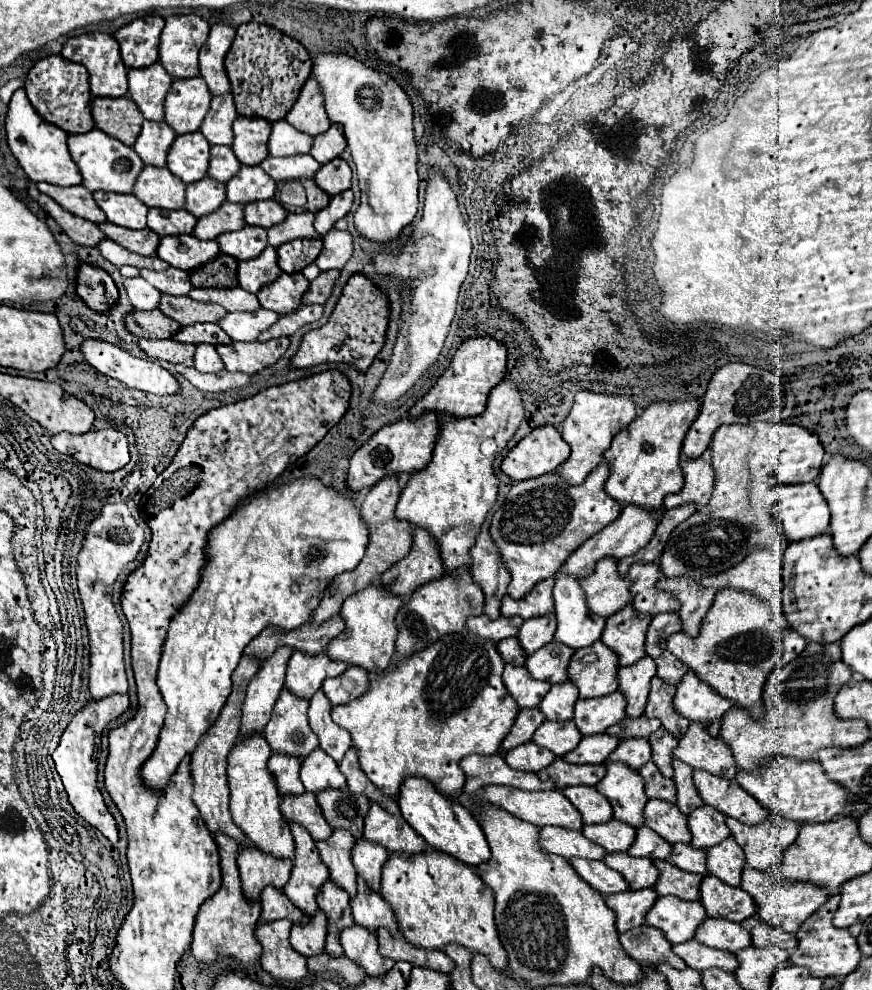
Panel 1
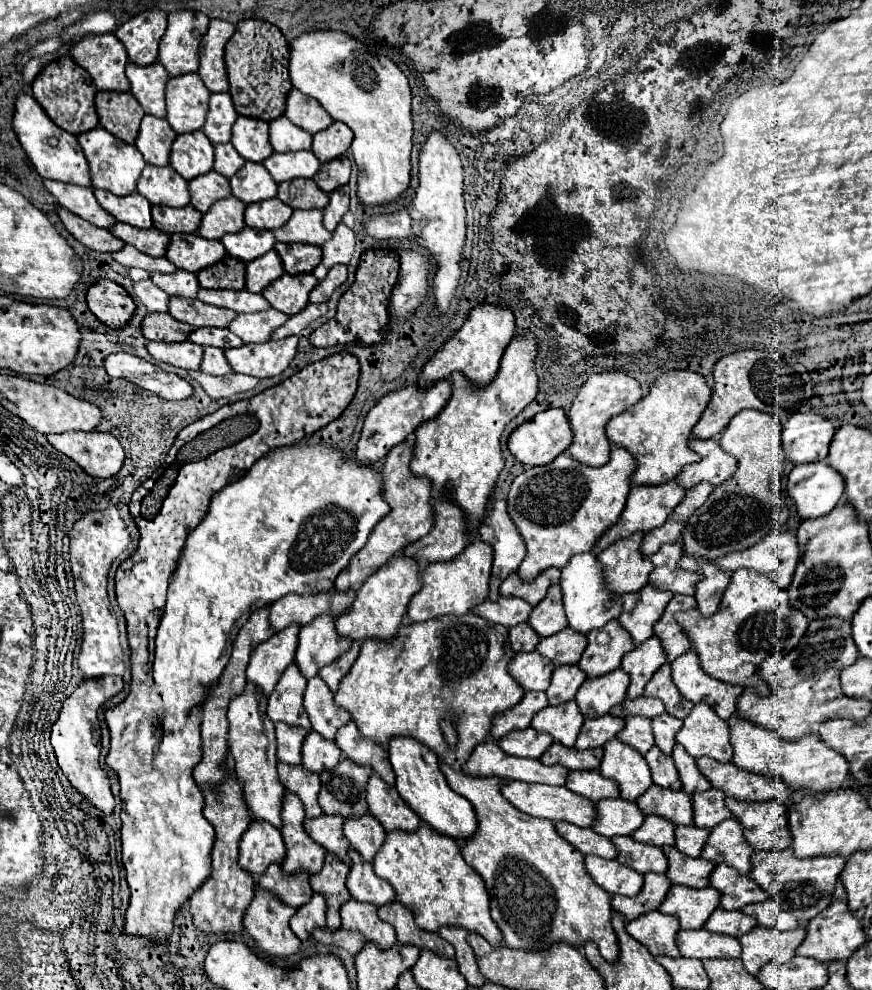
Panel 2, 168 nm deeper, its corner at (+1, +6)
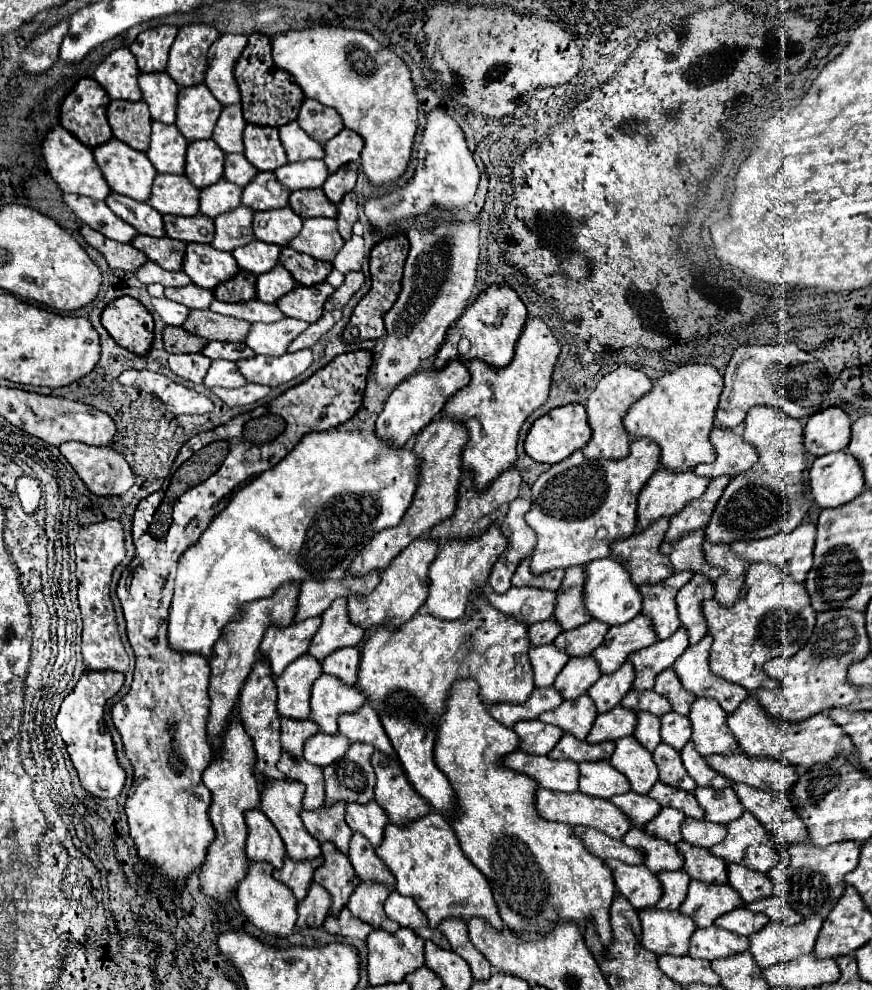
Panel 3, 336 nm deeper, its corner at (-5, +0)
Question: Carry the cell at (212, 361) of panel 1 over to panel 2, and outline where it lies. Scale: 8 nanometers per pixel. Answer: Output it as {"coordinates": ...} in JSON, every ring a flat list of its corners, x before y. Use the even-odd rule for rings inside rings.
{"coordinates":[[205,346,205,354,203,354,203,362,201,362,201,370,205,374,213,374,213,376,223,376,227,372,231,372,229,362,225,362,223,350,217,350,213,346]]}

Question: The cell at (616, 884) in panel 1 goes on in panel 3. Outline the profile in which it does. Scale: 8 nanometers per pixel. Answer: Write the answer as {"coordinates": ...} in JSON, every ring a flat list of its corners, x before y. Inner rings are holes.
{"coordinates":[[607,860,613,870,617,892,623,894,635,910,655,906,663,896,663,886,647,866,629,866,619,860]]}

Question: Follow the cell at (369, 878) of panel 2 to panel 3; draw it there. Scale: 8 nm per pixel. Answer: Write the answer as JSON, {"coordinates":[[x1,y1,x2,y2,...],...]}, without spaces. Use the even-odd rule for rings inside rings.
{"coordinates":[[355,832,351,838,349,860,361,880,375,880,375,882,389,886,391,890,395,888,395,878,391,870,387,870,383,860,375,854,375,848,359,832]]}

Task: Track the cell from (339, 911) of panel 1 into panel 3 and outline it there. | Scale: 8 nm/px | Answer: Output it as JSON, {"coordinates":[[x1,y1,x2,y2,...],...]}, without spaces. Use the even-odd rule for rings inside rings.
{"coordinates":[[323,842,321,852,325,862,321,868,315,870,313,882,319,882,331,894,331,912,337,914,353,894,359,876,355,874,349,858,343,852,339,852,331,842]]}

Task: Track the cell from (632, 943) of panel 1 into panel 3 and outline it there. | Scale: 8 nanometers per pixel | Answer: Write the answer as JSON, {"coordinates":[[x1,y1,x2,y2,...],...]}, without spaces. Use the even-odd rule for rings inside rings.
{"coordinates":[[647,908,639,910,643,934,641,944,663,956,663,954,687,954,689,952,689,938,697,930,695,922,681,914,679,910,657,910]]}

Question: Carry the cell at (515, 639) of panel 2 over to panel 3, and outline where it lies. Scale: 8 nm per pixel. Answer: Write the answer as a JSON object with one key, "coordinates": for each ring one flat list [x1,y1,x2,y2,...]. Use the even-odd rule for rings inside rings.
{"coordinates":[[551,618,551,620,543,620,539,624,531,624,529,626,529,638,531,638,531,644,533,646,541,646,541,644,547,644,547,642,553,642,557,638,557,634,563,630,559,628,561,624]]}

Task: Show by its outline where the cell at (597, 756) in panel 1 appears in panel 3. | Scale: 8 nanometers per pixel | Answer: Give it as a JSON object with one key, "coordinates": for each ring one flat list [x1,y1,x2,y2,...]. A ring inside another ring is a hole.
{"coordinates":[[617,706,617,708,611,708,611,712,599,714,595,718,595,724,593,724,587,740,591,744,599,744,605,740,619,740,623,736,633,734,635,724,637,724,637,714,623,706]]}

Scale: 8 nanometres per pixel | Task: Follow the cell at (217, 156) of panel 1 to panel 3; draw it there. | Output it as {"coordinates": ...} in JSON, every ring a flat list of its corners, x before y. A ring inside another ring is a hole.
{"coordinates":[[227,154,225,156,225,178,241,188,245,188,255,176,257,168,245,158,245,154]]}

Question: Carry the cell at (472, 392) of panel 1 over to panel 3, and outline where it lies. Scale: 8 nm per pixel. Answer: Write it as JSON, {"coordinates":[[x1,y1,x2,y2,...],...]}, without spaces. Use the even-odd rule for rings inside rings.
{"coordinates":[[489,286,487,290,483,290,475,302,463,312,463,316,449,328,447,336,445,336,445,342,443,346,439,348,437,356,435,356,435,362,433,362,433,368,443,368,449,360,453,358,459,358,463,362,469,362,469,360,475,360,475,358,481,358,485,360,487,364,495,366,495,368,503,368,507,366,511,360,513,360,513,350,515,350,515,342,525,326,525,320,527,320,527,310,525,310,525,304,521,302,519,294,509,288,509,286],[499,310,507,310,505,318,501,322,497,322,497,316,499,316],[467,338,469,340,469,350,465,354,461,354,459,350,459,342]]}

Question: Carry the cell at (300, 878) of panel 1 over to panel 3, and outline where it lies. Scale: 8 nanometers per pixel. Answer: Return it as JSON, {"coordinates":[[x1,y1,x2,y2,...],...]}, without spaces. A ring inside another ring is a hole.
{"coordinates":[[265,780,263,784,263,790,261,790,261,810,267,814,267,818,273,822,273,826,277,828,277,832,281,834,283,838,283,844,287,848,287,854,293,858,293,860,309,860,309,858,315,858,321,854,321,846,319,842,305,830,303,822,301,822,301,800,303,800,303,784,299,782,291,782,291,780,285,780,285,782,277,782,277,780]]}

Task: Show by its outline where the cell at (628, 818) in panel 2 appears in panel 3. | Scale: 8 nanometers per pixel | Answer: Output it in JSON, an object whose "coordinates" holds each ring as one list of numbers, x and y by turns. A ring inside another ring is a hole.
{"coordinates":[[633,790,621,794,621,796,613,796,611,802,615,806,619,806,633,822,633,826,641,828,643,824,647,824,649,820,653,820,653,816,659,814,661,806,659,802,655,802,651,796,643,796,643,794,637,794]]}

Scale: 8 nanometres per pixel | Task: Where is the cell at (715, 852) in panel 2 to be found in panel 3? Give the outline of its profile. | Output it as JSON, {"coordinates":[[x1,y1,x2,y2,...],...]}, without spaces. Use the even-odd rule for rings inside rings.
{"coordinates":[[743,812,727,826,727,838,715,844,711,852,727,862,743,864,757,872,767,872,779,862,783,848,771,840,769,832,751,812]]}

